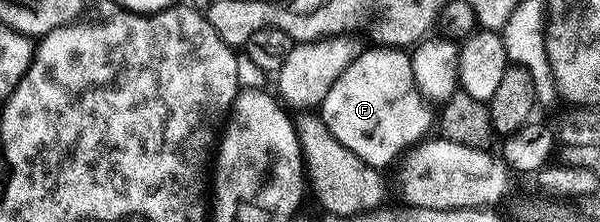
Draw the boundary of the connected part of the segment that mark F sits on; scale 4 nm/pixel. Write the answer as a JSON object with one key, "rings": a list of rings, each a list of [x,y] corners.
{"rings":[[[374,45],[372,49],[362,49],[356,60],[335,80],[335,84],[331,84],[331,92],[327,92],[321,101],[319,116],[323,124],[327,124],[331,136],[335,136],[343,148],[355,152],[355,156],[359,156],[367,165],[382,168],[389,160],[396,161],[402,152],[416,146],[430,133],[429,125],[432,122],[434,125],[435,114],[429,111],[432,109],[413,85],[409,54],[404,49],[392,46]]]}

